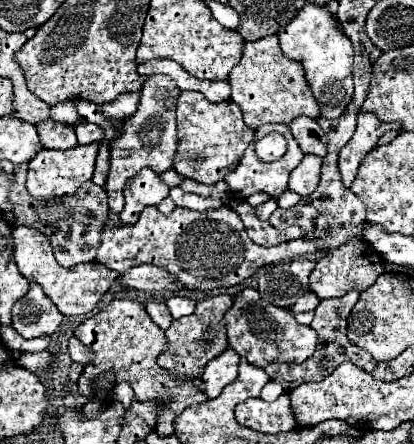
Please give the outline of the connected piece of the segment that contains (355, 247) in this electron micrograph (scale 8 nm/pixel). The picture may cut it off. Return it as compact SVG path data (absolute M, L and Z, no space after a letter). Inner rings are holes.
M355 239L347 245L343 245L341 249L329 251L321 261L317 261L315 271L309 277L309 281L311 281L309 289L319 299L333 299L333 297L341 297L353 289L365 291L367 287L371 287L377 281L377 277L381 273L385 273L383 271L383 259L377 255L377 251L373 251L373 247L369 247L369 243Z

